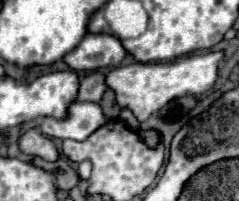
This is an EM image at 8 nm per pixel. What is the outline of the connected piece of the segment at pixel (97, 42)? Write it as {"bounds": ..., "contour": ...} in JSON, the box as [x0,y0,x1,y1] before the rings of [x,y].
{"bounds":[64,33,126,71],"contour":[[[88,33],[72,53],[64,55],[64,63],[74,71],[96,71],[118,67],[126,57],[126,49],[120,39],[112,35]]]}

